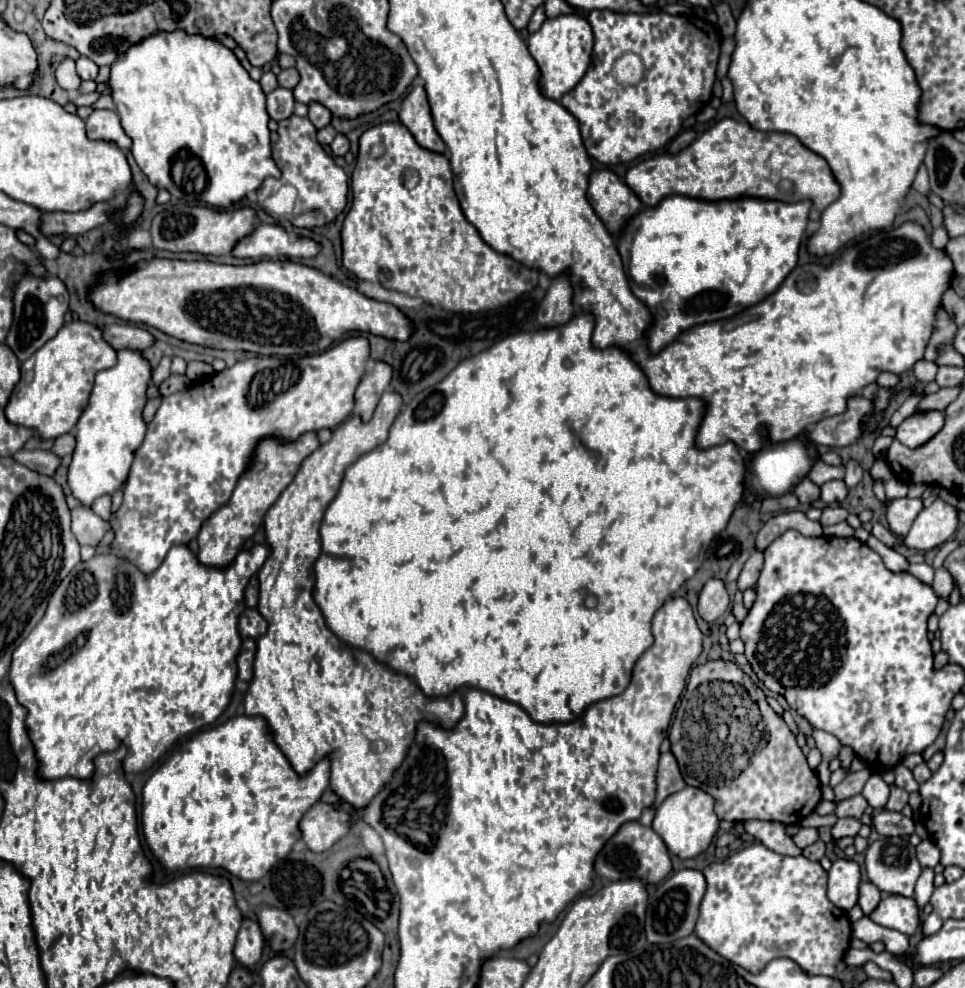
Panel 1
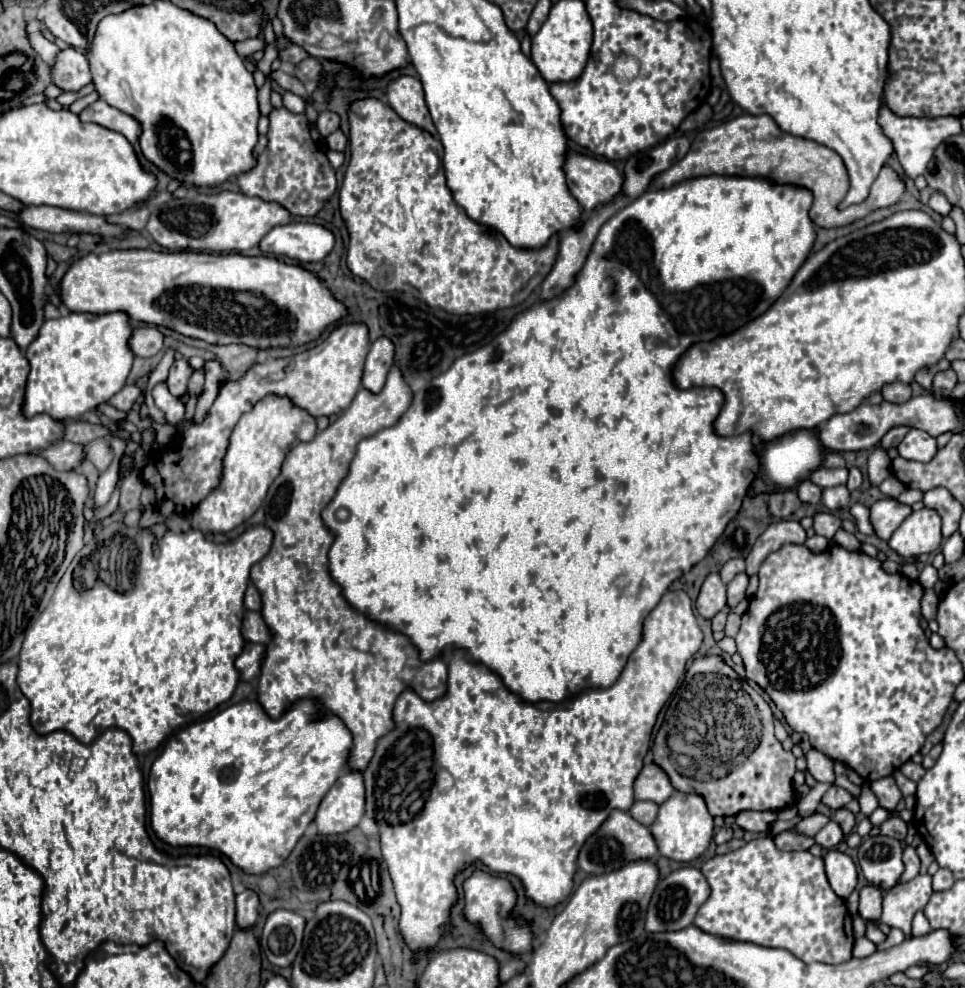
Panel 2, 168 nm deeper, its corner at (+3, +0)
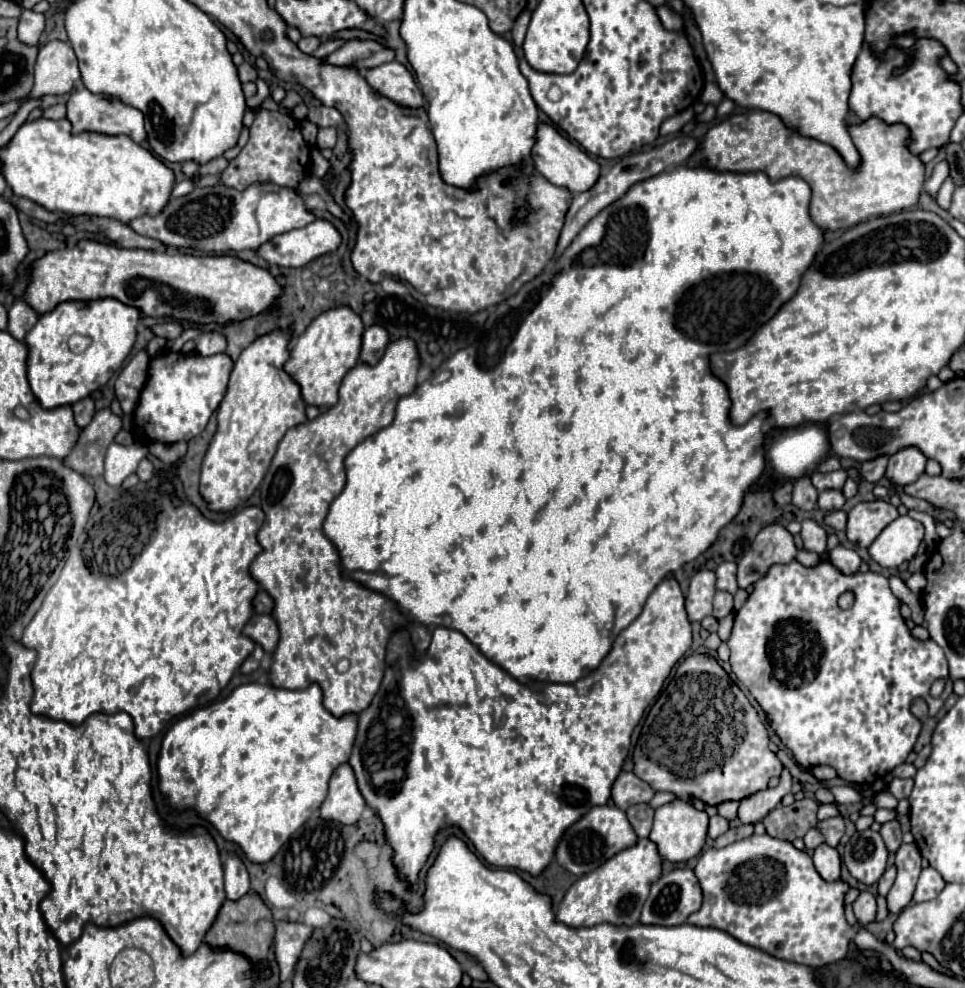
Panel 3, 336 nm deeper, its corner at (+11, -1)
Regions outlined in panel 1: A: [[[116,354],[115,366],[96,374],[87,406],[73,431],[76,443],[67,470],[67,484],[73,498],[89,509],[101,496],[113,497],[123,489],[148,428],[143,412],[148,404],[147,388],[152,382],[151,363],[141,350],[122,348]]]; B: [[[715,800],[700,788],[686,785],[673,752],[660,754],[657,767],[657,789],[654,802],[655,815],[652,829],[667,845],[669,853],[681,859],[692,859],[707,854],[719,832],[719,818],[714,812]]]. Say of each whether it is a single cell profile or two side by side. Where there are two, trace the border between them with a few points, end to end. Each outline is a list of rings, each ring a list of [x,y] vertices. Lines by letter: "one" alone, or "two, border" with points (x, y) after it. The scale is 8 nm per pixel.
A: one
B: two, border (686, 785), (671, 793), (657, 808)

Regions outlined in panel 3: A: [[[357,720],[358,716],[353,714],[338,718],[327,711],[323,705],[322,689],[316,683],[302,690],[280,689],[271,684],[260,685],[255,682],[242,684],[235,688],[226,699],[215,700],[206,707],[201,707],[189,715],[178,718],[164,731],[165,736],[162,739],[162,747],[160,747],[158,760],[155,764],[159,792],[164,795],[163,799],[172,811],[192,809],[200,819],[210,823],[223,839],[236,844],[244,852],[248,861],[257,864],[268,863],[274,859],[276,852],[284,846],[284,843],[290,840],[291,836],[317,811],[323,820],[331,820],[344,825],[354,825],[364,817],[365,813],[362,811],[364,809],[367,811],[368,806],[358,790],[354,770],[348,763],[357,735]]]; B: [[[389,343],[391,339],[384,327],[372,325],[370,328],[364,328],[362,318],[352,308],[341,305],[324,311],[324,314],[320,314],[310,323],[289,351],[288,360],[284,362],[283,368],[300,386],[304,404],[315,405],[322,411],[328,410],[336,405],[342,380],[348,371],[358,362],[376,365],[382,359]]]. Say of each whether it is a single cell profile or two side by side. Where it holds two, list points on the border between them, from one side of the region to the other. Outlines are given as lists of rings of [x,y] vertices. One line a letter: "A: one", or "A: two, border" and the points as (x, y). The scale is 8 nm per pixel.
A: two, border (347, 762), (341, 763), (331, 774), (327, 792), (318, 810)
B: two, border (365, 328), (360, 341), (359, 361)

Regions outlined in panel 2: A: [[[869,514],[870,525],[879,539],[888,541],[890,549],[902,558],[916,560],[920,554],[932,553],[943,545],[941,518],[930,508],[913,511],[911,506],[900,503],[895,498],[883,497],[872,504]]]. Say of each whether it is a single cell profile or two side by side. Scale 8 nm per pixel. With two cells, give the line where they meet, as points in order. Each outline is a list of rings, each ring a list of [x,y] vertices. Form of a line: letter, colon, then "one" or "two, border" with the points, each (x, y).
A: two, border (913, 511), (893, 530), (886, 540)

